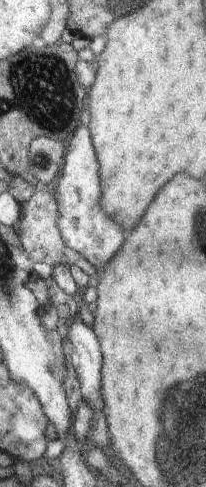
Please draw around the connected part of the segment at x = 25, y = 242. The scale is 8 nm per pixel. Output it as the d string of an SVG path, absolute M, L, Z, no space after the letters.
M40 186L35 192L35 195L25 201L21 205L21 245L28 255L28 258L34 262L46 262L49 265L56 266L57 264L77 265L83 273L89 275L92 284L98 281L99 271L94 265L85 261L77 251L73 251L71 247L65 245L61 233L59 233L59 210L57 205L56 196L53 188L45 188Z

